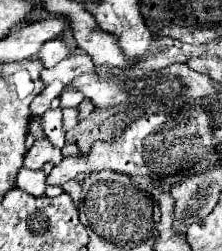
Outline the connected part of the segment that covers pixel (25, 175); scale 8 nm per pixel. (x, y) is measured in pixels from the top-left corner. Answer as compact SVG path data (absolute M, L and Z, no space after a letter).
M22 168L22 170L18 172L16 186L22 188L24 192L28 192L28 194L42 196L42 194L44 194L44 188L46 188L46 174L44 174L42 170Z

